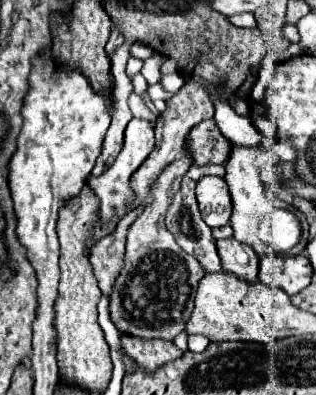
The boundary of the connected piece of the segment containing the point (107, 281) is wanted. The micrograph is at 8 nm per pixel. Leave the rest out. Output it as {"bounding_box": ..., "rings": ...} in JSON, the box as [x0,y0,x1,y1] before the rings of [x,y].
{"bounding_box":[90,206,144,296],"rings":[[[144,206],[132,210],[128,216],[124,216],[120,220],[120,224],[116,226],[116,232],[112,234],[112,242],[106,236],[104,240],[100,240],[94,248],[92,248],[92,256],[90,262],[94,266],[94,274],[96,280],[100,284],[100,290],[110,296],[112,294],[112,286],[116,282],[116,276],[120,274],[118,270],[124,264],[124,246],[126,246],[126,230],[130,228],[131,224],[142,213]]]}

